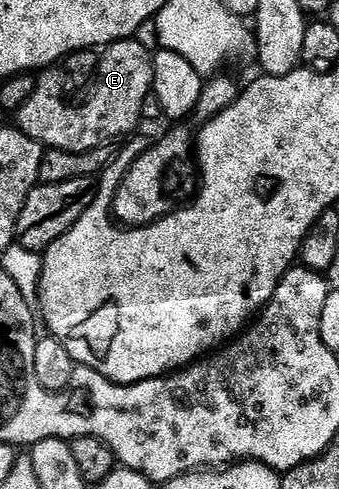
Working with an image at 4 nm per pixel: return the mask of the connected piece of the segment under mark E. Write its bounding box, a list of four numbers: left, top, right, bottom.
[17,38,152,151]

